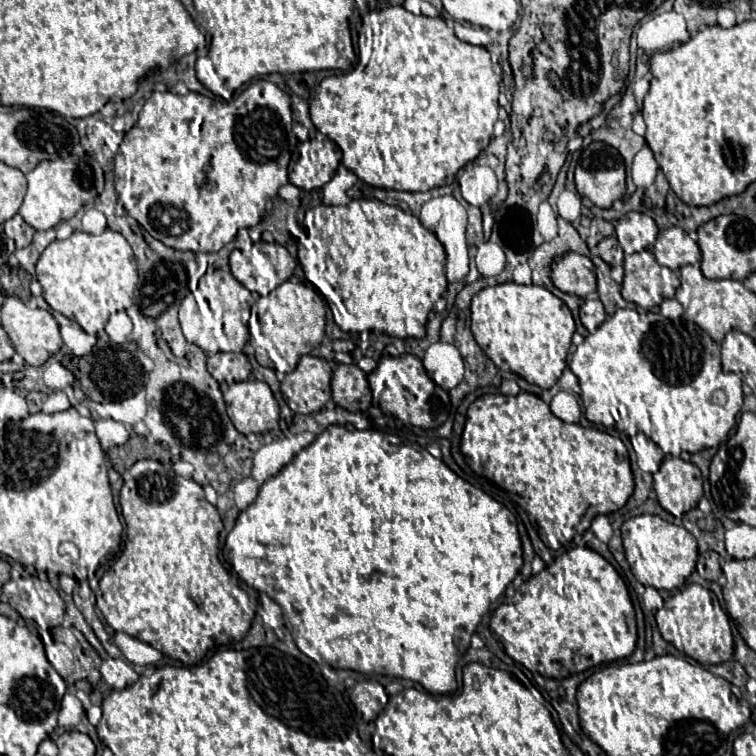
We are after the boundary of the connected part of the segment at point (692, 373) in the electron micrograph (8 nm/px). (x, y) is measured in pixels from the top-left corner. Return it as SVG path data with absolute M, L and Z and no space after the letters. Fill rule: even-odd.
M619 308L593 334L589 334L583 344L577 346L569 368L579 378L581 400L589 422L605 430L624 431L629 437L642 432L665 454L679 456L681 452L693 454L719 446L735 426L735 416L743 406L743 383L737 374L723 372L719 360L719 344L715 344L699 326L687 328L685 336L681 336L671 320L667 320L663 314L647 312L647 316L641 316L637 310ZM719 390L723 394L721 402L717 400Z

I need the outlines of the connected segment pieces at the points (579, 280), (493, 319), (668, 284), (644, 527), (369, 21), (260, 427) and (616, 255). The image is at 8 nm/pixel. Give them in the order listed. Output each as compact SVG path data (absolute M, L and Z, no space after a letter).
M567 252L559 262L555 262L551 280L561 292L575 296L587 296L597 288L593 262L577 252Z
M505 282L483 288L473 296L471 332L499 370L513 372L539 388L551 388L567 366L565 358L575 332L575 322L565 302L547 288Z
M649 250L625 256L625 278L621 294L627 302L635 302L641 308L659 306L665 298L673 298L679 288L679 278L673 270L657 264Z
M641 514L627 520L621 526L621 536L623 536L625 556L631 566L631 572L643 586L653 586L657 590L673 590L683 586L685 580L695 570L697 542L693 534L687 532L683 526L665 522L659 516Z
M391 6L391 8L383 8L383 10L373 10L369 14L365 14L363 18L363 30L367 30L365 42L369 48L361 50L361 58L357 62L357 66L341 76L329 76L319 84L319 94L313 98L313 102L309 104L309 116L315 124L315 128L325 134L329 140L333 140L339 148L341 148L341 162L347 170L351 170L353 174L357 174L363 182L375 186L375 188L393 188L393 190L405 190L405 192L427 192L431 188L437 186L447 186L453 184L455 174L467 164L473 162L479 152L483 152L489 144L489 140L493 138L493 124L497 122L499 116L499 82L501 78L493 72L493 62L489 52L483 46L473 46L467 42L461 42L453 28L447 26L447 22L443 18L429 18L429 16L415 16L411 12L407 12L403 6Z
M249 378L231 384L223 396L227 414L241 434L265 434L279 427L279 404L265 382Z
M607 236L599 242L599 256L609 264L609 266L617 266L623 262L623 248L619 246L615 236Z

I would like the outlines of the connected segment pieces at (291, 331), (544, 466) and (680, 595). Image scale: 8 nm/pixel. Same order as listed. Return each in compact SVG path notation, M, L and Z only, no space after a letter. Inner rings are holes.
M287 280L279 288L275 288L271 294L260 297L251 306L248 328L249 342L254 347L257 362L277 372L291 372L296 368L299 358L303 354L309 354L315 346L319 346L325 336L323 298L319 296L315 288L299 280Z
M521 392L517 396L487 394L477 398L467 410L467 422L461 436L461 452L475 474L485 476L503 490L521 496L521 507L528 514L531 524L536 524L539 537L548 548L555 551L575 536L575 530L587 530L593 516L623 508L635 487L627 448L619 438L559 420L549 410L549 404L529 392ZM583 516L585 528L577 528Z
M689 584L681 590L673 592L671 598L665 600L665 606L656 613L656 622L665 642L673 644L679 652L697 660L703 666L721 664L731 660L733 656L733 634L729 628L729 618L719 606L717 596L699 586Z

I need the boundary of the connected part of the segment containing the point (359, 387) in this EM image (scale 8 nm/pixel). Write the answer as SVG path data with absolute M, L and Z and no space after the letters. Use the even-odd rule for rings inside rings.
M339 364L331 380L333 402L349 412L367 412L372 405L367 374L355 364Z

